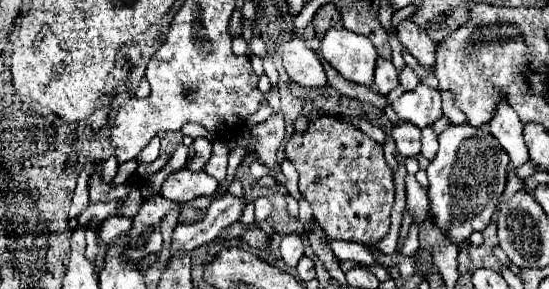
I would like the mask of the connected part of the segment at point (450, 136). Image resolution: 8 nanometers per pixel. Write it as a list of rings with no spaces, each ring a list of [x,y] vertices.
[[[462,123],[462,125],[448,125],[440,135],[438,135],[438,143],[440,149],[434,157],[434,161],[430,161],[426,173],[430,179],[430,187],[428,187],[428,195],[430,195],[430,213],[434,217],[434,223],[456,243],[456,241],[466,241],[468,235],[472,231],[484,231],[500,203],[502,191],[506,187],[506,169],[510,163],[508,153],[498,145],[496,137],[486,129],[486,125],[482,127],[472,127],[470,123]]]

